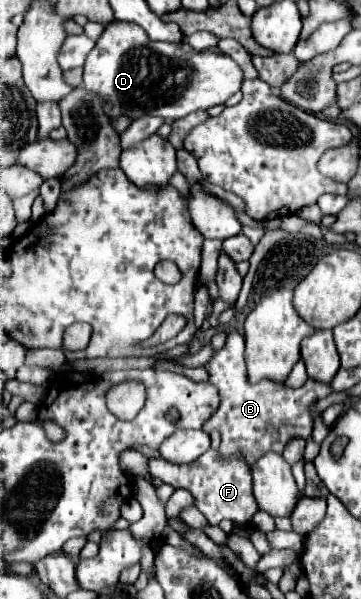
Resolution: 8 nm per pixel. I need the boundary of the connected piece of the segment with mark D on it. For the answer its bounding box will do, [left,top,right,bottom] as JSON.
[84,20,242,120]

